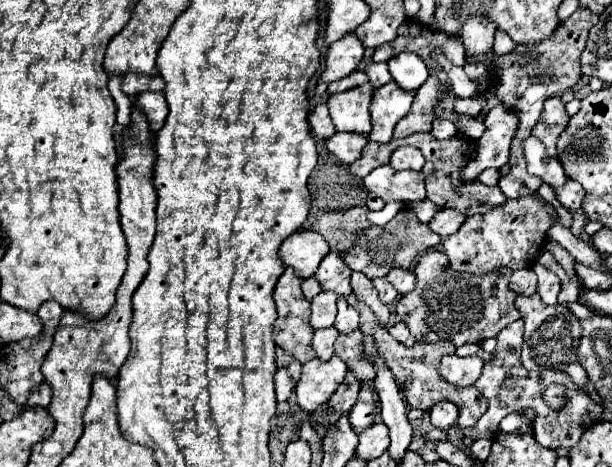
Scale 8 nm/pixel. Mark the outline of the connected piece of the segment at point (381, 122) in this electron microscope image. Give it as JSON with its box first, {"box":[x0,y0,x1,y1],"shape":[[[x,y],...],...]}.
{"box":[369,81,413,143],"shape":[[[393,81],[375,89],[371,101],[371,119],[373,119],[373,131],[369,135],[371,141],[389,143],[397,121],[409,113],[411,103],[413,93],[399,89]]]}

